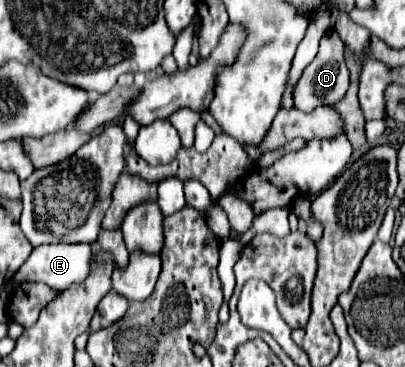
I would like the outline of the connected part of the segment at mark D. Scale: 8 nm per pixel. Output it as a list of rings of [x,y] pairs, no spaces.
[[[336,31],[326,33],[322,37],[322,41],[320,41],[320,51],[318,51],[316,59],[304,69],[304,73],[302,73],[302,77],[300,77],[298,85],[296,85],[296,91],[294,91],[296,109],[300,109],[304,113],[310,113],[320,105],[334,105],[346,95],[350,79],[348,79],[348,67],[344,63],[342,53],[344,53],[342,51],[342,41],[340,41],[338,33]]]

